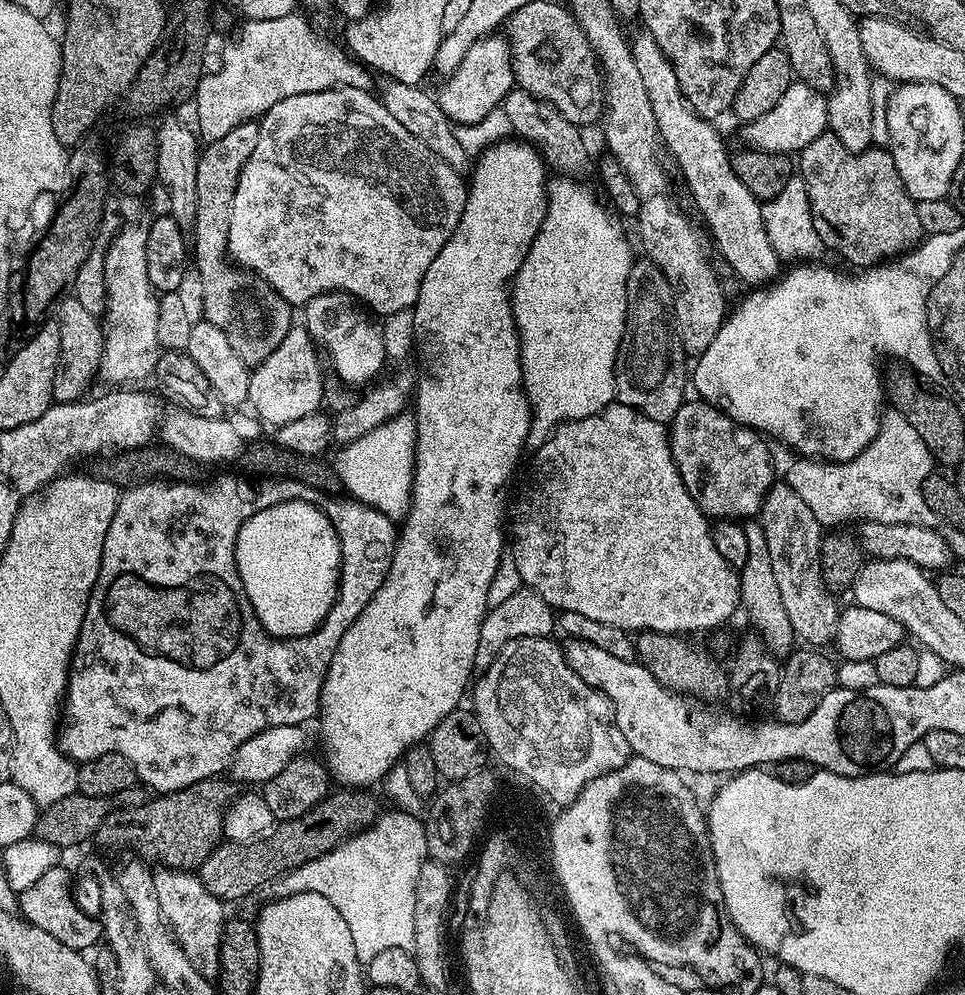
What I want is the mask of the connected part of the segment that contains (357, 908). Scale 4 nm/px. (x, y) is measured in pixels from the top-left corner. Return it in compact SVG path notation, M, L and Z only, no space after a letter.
M397 810L377 815L372 825L363 832L357 832L348 840L343 840L330 854L322 854L314 862L306 862L301 868L272 881L270 891L273 897L293 896L296 892L317 892L325 896L346 918L350 926L350 935L354 938L354 950L357 948L384 948L384 944L393 944L395 948L411 950L414 946L414 894L416 879L420 867L426 863L428 843L426 842L425 821Z

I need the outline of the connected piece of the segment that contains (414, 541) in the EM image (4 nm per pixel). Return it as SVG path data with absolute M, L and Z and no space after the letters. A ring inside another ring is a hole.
M520 138L498 140L495 144L490 145L489 148L484 149L484 151L480 153L478 159L475 161L474 167L471 169L470 179L466 184L468 190L468 201L462 210L462 218L458 222L456 232L446 242L446 246L442 246L442 250L438 250L438 258L434 258L434 262L430 262L430 270L426 270L426 274L422 278L422 286L420 287L418 298L416 299L415 304L413 304L411 307L414 320L414 330L416 331L415 351L418 353L418 355L420 354L422 359L424 359L424 373L419 373L418 379L415 381L414 389L414 404L416 402L416 412L414 411L414 419L417 425L416 469L412 472L412 506L408 509L408 515L404 517L402 521L402 527L399 529L398 539L396 541L396 552L392 555L390 570L386 574L385 581L382 582L382 586L379 586L378 592L374 594L372 598L370 598L370 602L366 603L365 609L362 610L362 614L358 614L358 618L354 618L354 622L346 630L346 634L342 634L340 644L334 650L334 658L330 658L330 666L326 670L326 678L324 679L322 694L320 695L318 725L320 724L320 736L322 739L324 739L324 752L326 755L328 755L328 760L326 759L326 767L329 773L331 773L335 779L337 776L338 779L345 780L345 782L348 783L345 785L348 786L372 786L368 784L374 783L375 780L376 783L383 781L387 773L391 771L393 767L399 765L401 761L403 761L409 748L412 748L415 746L415 744L427 741L429 737L431 737L432 732L438 726L438 722L442 722L442 718L446 718L446 714L450 714L451 712L456 711L457 708L461 707L463 700L460 699L462 699L463 696L465 699L466 693L470 688L470 681L473 679L472 670L474 671L474 669L477 667L475 662L475 650L478 647L479 630L482 628L484 616L487 615L489 611L488 591L490 590L490 582L498 570L501 556L505 555L506 552L506 540L504 544L504 532L506 536L506 520L504 516L503 488L507 486L508 479L511 478L512 471L515 470L516 463L518 463L520 460L520 455L522 455L523 452L526 452L528 435L532 429L532 403L528 401L528 396L524 393L524 379L522 378L522 366L520 365L520 336L516 333L516 323L514 322L514 314L512 313L512 290L510 285L512 279L516 277L517 270L519 270L519 268L522 266L522 262L526 258L526 254L530 250L530 246L534 242L534 238L538 234L538 230L542 226L542 222L548 213L548 188L546 185L549 183L549 180L547 171L549 172L549 169L546 167L545 157L541 156L540 153L537 152L531 144Z

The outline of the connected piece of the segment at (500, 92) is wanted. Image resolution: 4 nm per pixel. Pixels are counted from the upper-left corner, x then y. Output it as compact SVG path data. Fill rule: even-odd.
M493 34L474 42L466 52L466 58L458 70L443 81L438 99L442 110L453 124L474 124L482 122L486 114L503 105L506 94L517 87L516 75L512 73L512 45L503 35Z

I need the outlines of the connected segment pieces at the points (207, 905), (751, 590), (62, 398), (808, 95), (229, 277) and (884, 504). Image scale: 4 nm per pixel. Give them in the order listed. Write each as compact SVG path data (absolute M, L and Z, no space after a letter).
M157 867L152 873L154 891L158 893L158 906L162 906L162 914L168 927L176 935L186 958L194 962L194 966L203 976L215 977L220 971L220 943L224 937L225 901L219 900L210 890L206 890L204 881L192 870Z
M758 522L744 524L746 530L746 566L738 570L740 577L740 604L748 607L748 620L753 624L755 635L766 645L768 651L777 658L787 658L797 643L798 637L790 624L790 617L782 606L782 593L774 578L774 565L770 562L770 546L766 546L766 534Z
M74 298L60 301L54 312L54 320L60 325L60 357L52 383L52 398L56 402L75 402L87 393L84 391L91 386L92 379L97 379L100 370L100 359L104 353L102 320L97 313L86 310L86 306Z
M793 82L771 110L751 117L745 124L748 125L744 128L743 143L747 147L763 152L799 154L803 148L810 146L810 142L814 142L814 138L828 131L828 96L809 84Z
M247 120L222 134L222 138L211 141L208 148L201 151L198 162L198 210L194 229L194 268L196 264L196 272L204 283L203 319L218 326L218 330L226 334L234 350L249 366L261 364L266 358L270 358L272 351L294 326L293 305L286 303L267 286L261 287L261 292L248 288L249 277L230 263L230 210L234 206L238 178L250 154L254 154L254 146L258 146L259 137L259 123L256 120Z
M888 410L880 417L880 429L874 438L874 442L870 442L870 446L866 446L866 450L862 450L862 454L858 454L853 460L845 460L843 462L800 462L804 464L792 464L788 468L788 476L786 482L796 494L798 498L802 498L802 502L806 502L806 506L810 506L810 511L814 513L814 518L818 518L818 522L825 529L832 530L837 526L844 526L847 520L852 520L857 516L857 521L863 522L873 520L874 522L886 522L887 524L921 524L927 528L933 527L937 523L936 515L930 510L930 506L926 506L926 498L922 498L922 482L924 479L934 472L934 461L930 450L926 446L926 442L922 442L918 430L914 430L914 426L910 426L910 422L906 422L906 418L901 412Z

